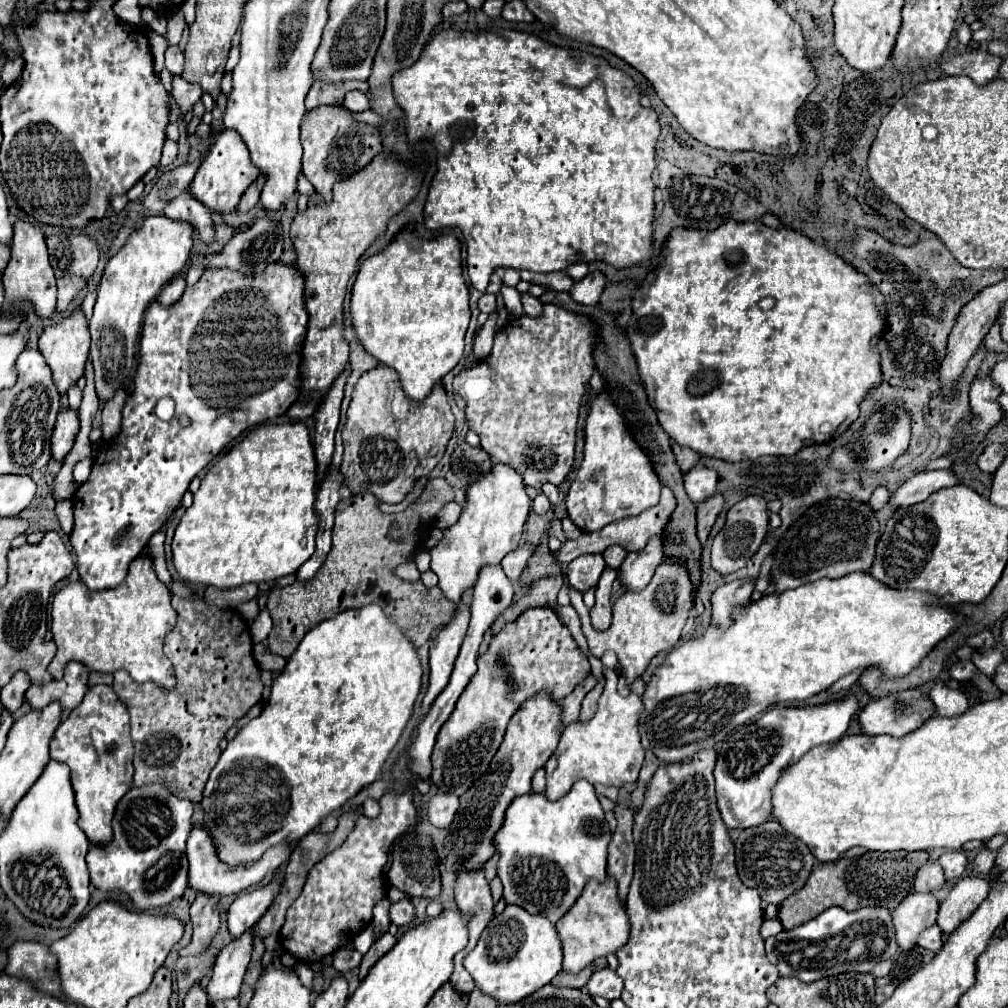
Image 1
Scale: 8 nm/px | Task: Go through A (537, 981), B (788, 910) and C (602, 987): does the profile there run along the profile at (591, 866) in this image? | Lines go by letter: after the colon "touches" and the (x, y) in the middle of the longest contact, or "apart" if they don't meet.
A: touches (533, 913)
B: apart
C: apart

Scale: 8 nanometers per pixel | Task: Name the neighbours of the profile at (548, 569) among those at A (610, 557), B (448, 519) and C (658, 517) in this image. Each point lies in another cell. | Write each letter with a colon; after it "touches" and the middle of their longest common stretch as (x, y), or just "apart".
A: apart
B: apart
C: touches (552, 558)

